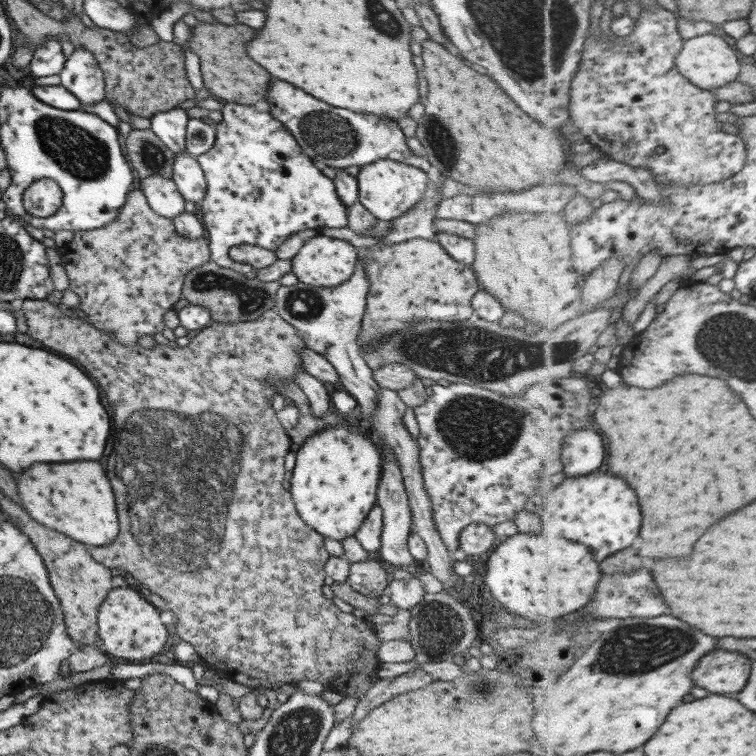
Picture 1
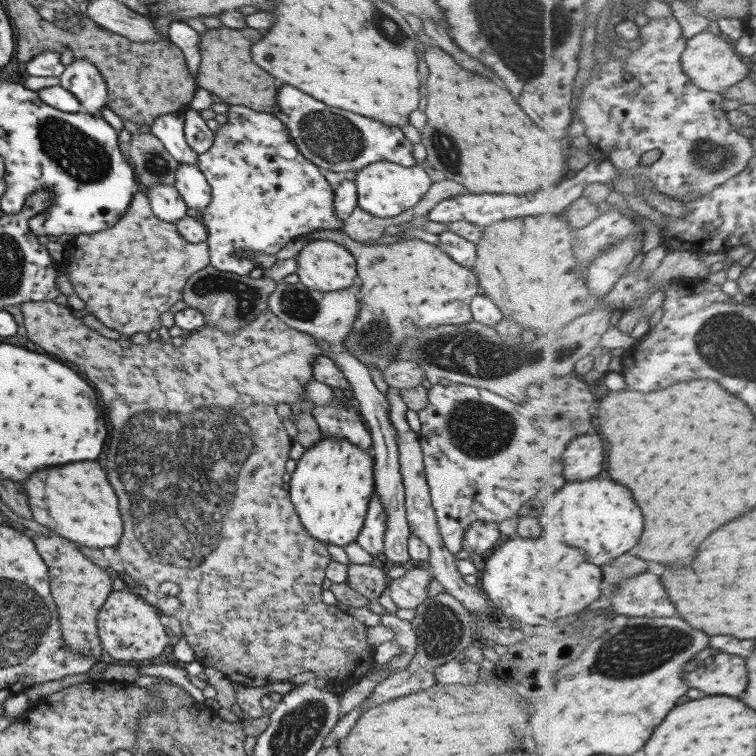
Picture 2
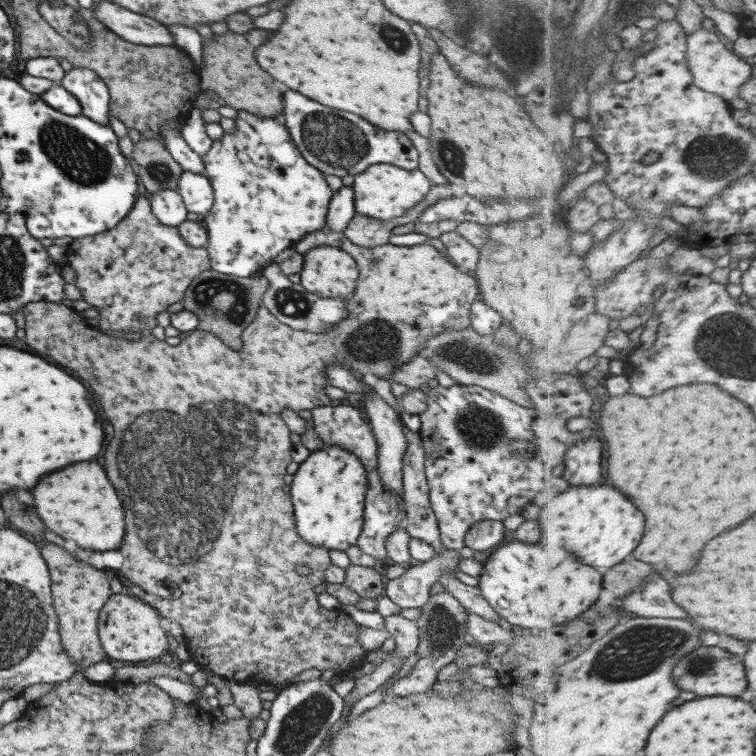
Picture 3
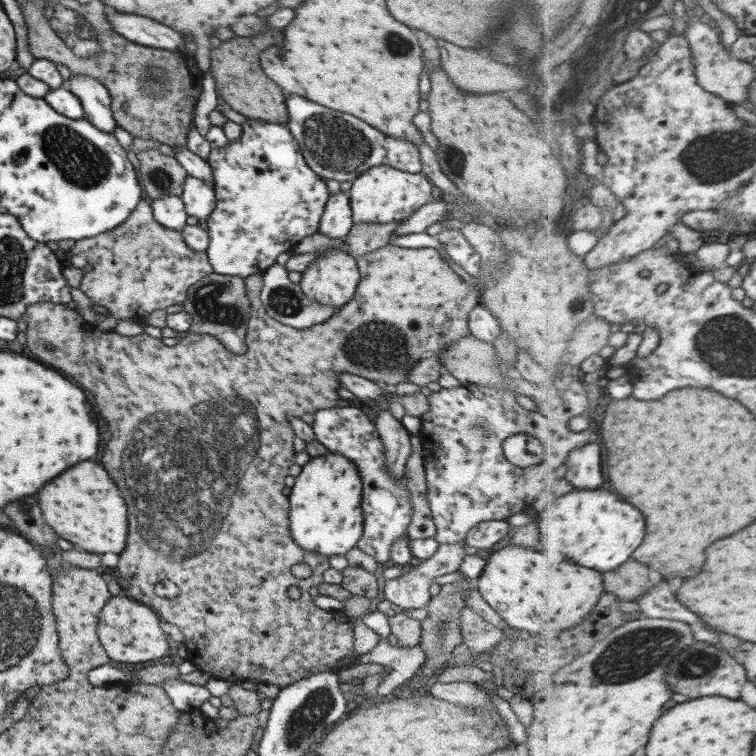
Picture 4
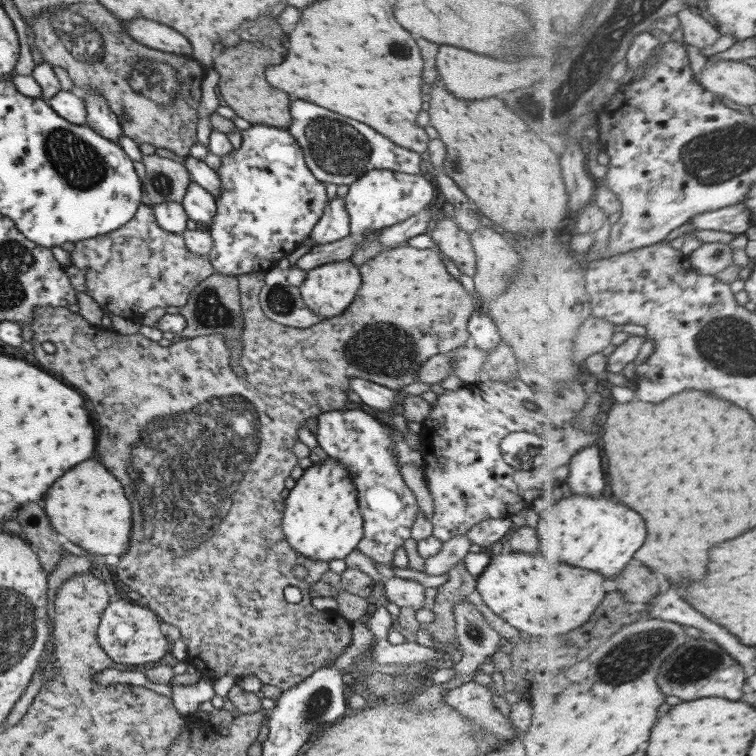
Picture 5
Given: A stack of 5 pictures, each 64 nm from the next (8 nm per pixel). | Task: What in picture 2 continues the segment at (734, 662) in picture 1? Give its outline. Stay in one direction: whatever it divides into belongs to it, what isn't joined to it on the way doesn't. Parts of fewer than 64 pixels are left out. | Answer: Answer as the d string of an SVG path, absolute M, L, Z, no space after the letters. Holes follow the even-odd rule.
M707 648L695 662L687 664L687 682L691 682L691 688L705 690L705 694L739 696L749 684L747 660Z

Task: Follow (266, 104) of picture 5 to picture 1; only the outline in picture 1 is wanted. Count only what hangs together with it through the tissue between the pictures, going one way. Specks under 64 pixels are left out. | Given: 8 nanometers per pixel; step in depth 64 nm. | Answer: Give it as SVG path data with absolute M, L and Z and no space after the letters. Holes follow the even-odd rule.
M198 22L195 26L189 27L190 37L186 46L196 54L200 66L201 84L209 94L221 102L239 103L240 105L253 105L259 100L264 100L267 86L271 86L271 76L255 64L252 58L245 52L246 42L255 36L255 30L233 24L207 24Z

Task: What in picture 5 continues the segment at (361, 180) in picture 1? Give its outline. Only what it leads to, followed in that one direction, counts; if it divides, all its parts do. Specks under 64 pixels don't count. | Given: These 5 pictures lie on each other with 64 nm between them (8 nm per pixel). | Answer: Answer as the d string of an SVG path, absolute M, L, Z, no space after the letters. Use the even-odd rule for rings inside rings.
M371 169L348 186L343 198L350 234L359 237L363 233L383 230L419 214L434 197L433 185L423 172L414 175L387 169Z

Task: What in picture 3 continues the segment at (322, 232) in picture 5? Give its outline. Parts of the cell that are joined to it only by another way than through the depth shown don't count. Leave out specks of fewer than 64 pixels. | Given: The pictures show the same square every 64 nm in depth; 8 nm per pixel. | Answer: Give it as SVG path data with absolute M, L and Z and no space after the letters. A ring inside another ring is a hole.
M344 186L332 192L327 215L325 215L325 226L329 230L342 232L354 216L353 191L351 186Z

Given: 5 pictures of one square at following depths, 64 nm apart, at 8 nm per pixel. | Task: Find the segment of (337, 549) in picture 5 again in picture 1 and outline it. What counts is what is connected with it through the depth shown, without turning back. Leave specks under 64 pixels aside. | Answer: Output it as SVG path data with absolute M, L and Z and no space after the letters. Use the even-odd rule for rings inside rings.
M322 427L319 432L309 436L294 456L294 469L289 480L289 494L297 514L305 526L313 529L321 538L340 540L354 536L361 521L376 504L377 485L381 471L379 448L375 446L371 432L364 428L363 434L353 434L347 427Z

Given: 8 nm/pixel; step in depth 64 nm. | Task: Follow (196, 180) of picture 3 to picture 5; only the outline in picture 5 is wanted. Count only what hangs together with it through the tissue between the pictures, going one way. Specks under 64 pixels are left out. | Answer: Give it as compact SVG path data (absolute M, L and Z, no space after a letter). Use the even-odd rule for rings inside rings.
M190 180L180 203L188 220L208 226L211 224L216 204L214 196L207 189Z

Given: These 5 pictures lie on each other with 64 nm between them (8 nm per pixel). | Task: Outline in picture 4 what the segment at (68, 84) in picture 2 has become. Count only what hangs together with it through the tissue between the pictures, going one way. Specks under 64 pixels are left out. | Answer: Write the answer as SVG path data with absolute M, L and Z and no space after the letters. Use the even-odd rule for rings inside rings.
M69 76L69 88L81 103L83 117L96 129L113 133L117 126L111 117L107 90L89 76Z

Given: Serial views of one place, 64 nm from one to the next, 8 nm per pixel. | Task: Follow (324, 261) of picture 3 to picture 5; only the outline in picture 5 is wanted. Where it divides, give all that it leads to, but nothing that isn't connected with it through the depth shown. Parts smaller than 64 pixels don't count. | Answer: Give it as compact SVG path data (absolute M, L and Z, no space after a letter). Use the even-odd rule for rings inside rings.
M343 259L329 261L321 264L321 266L315 266L311 270L306 270L305 278L299 285L298 292L309 310L317 313L320 316L320 320L323 320L341 314L353 300L359 284L360 274L358 273L358 267L350 259Z

